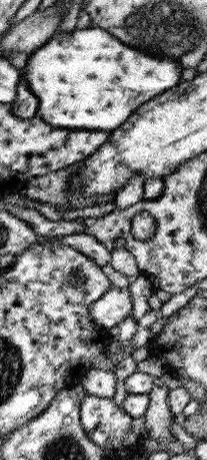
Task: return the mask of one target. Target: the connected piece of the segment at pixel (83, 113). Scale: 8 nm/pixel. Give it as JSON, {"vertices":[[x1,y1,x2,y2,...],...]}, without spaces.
{"vertices":[[89,27,81,30,75,28,64,34,55,33,28,56,27,64,21,71,28,89,39,99,36,116,45,123,55,128,111,132,119,128,141,104,177,86,183,68,177,58,151,58,111,38,105,30]]}

